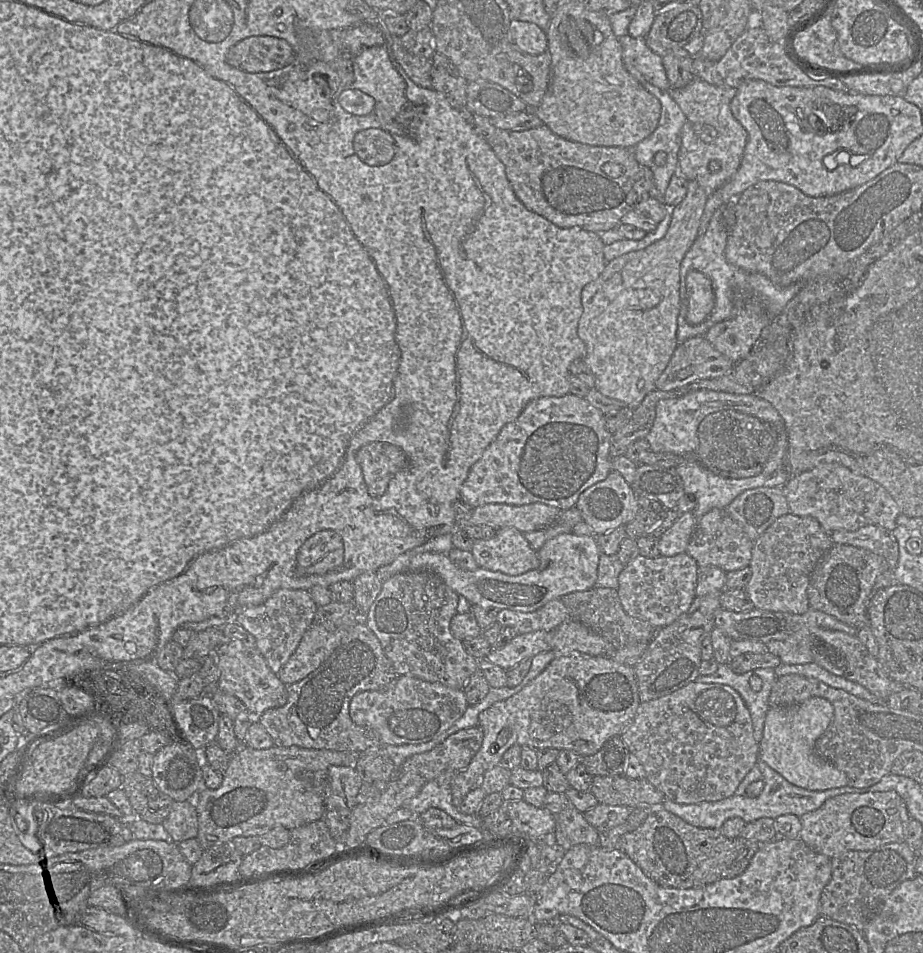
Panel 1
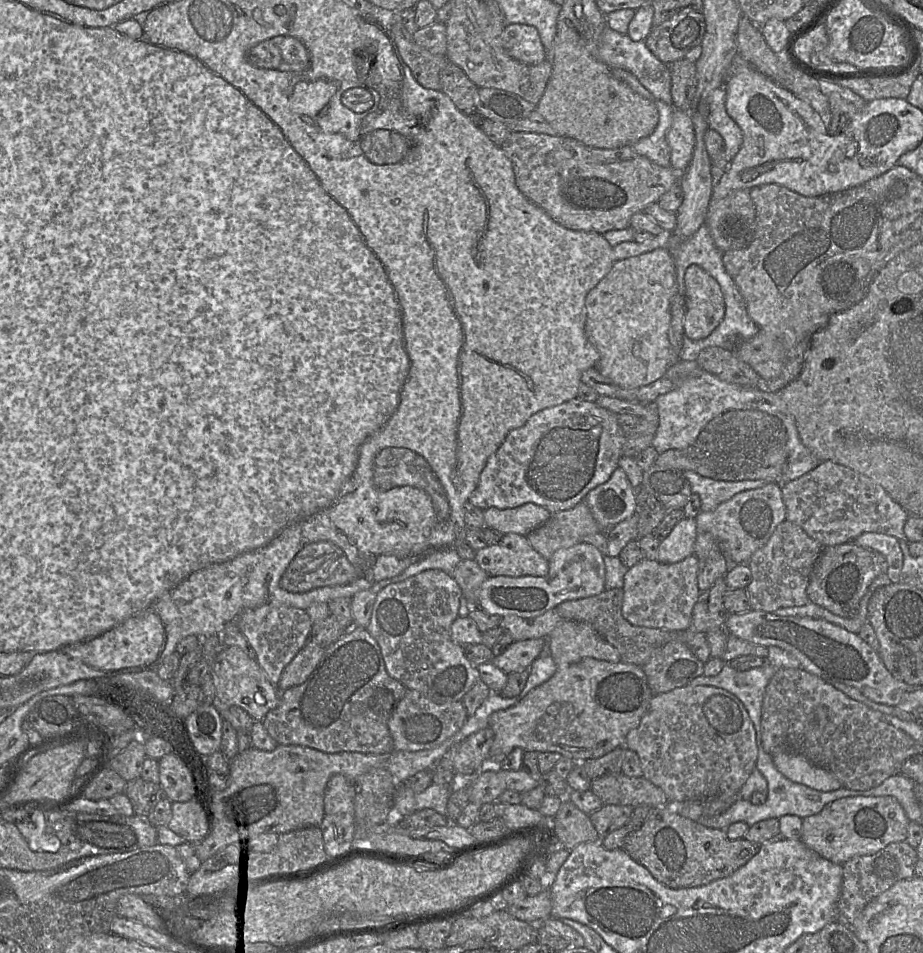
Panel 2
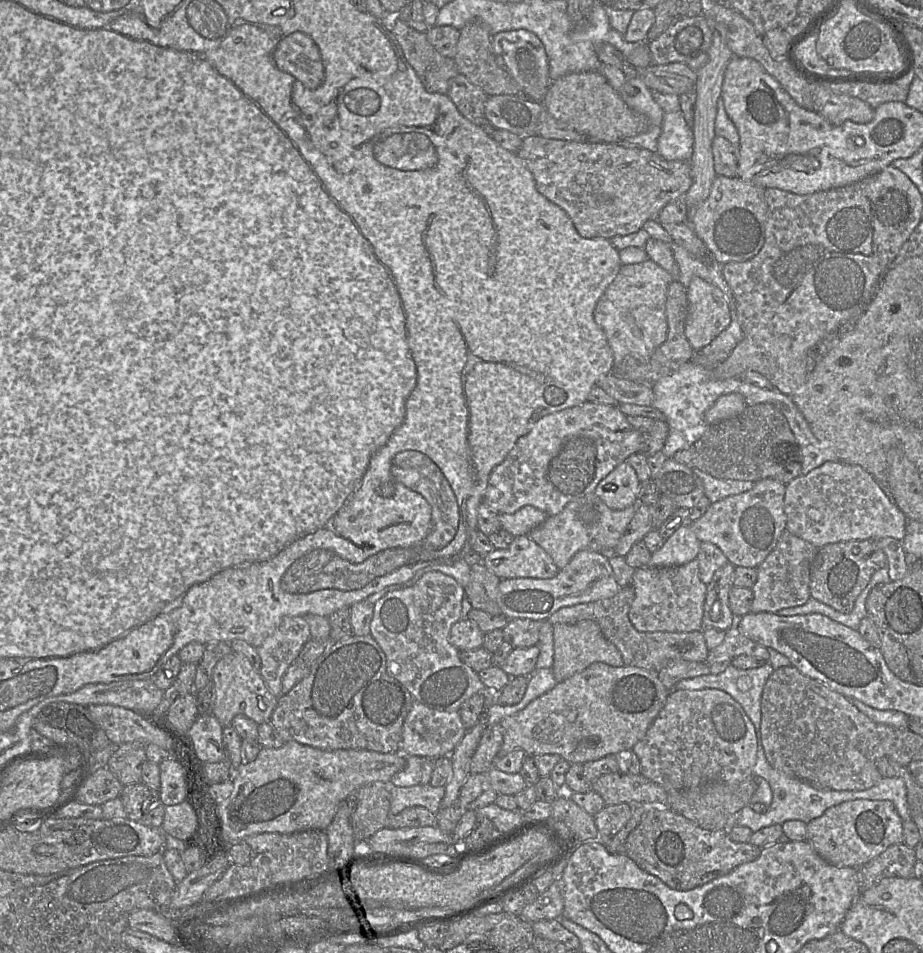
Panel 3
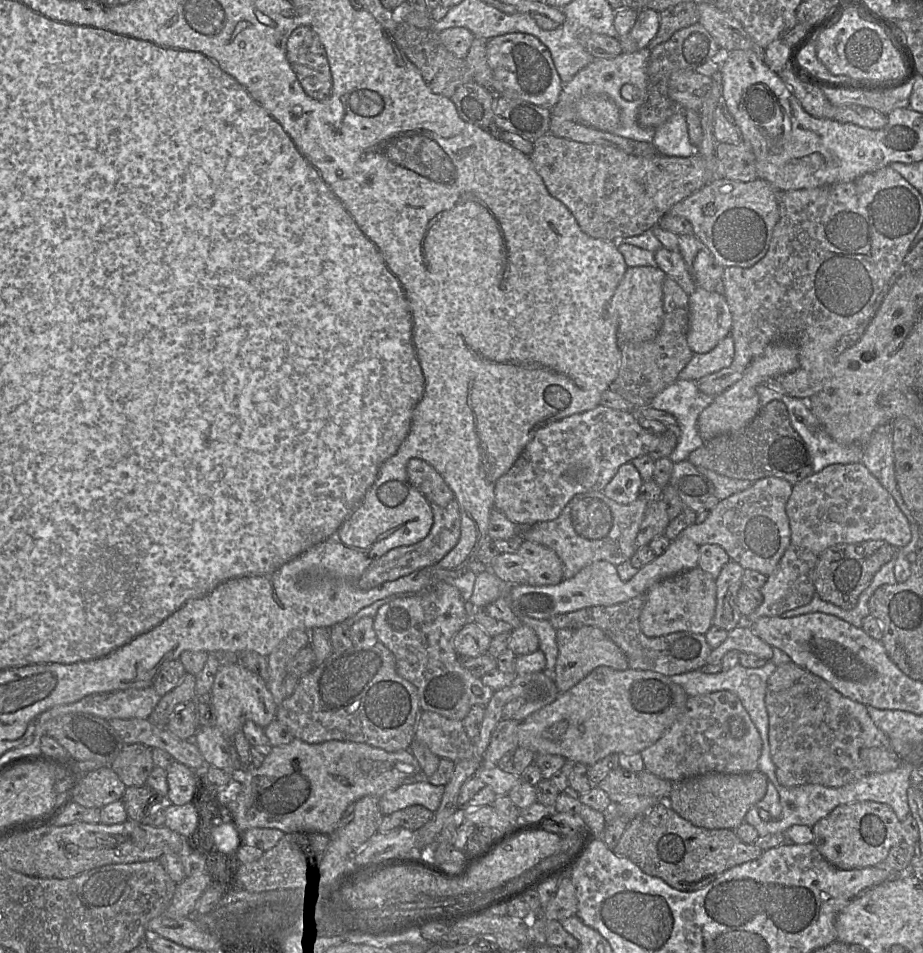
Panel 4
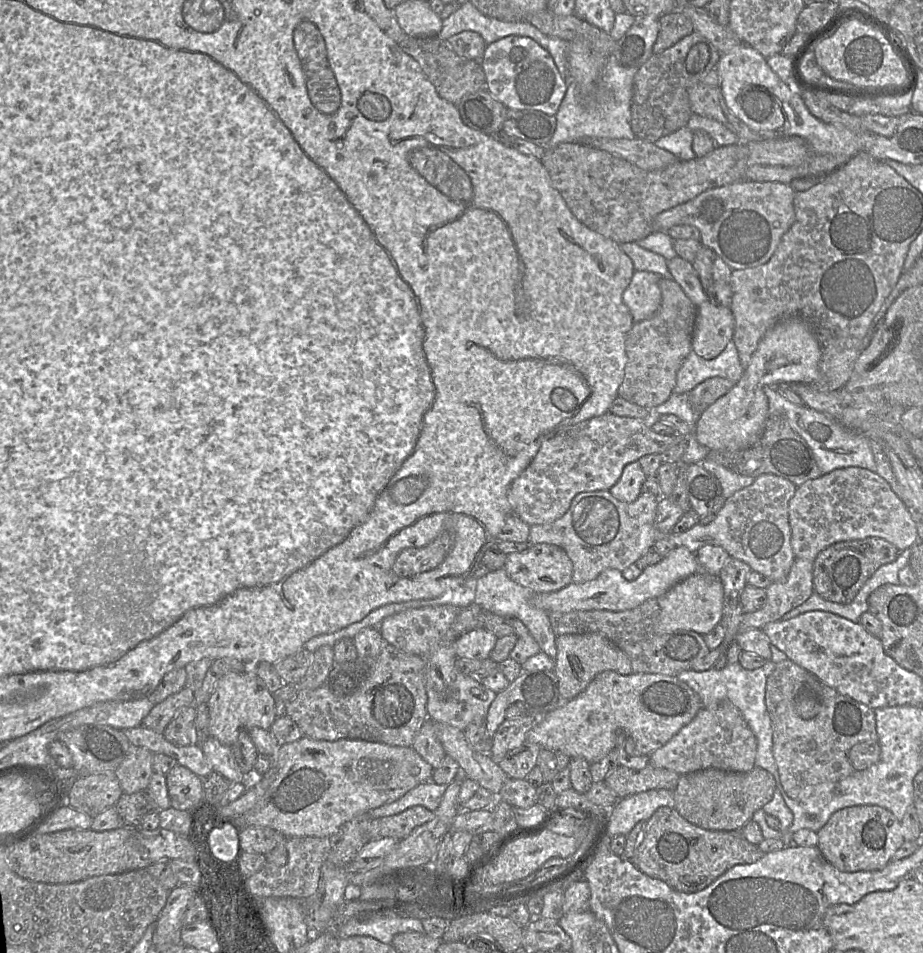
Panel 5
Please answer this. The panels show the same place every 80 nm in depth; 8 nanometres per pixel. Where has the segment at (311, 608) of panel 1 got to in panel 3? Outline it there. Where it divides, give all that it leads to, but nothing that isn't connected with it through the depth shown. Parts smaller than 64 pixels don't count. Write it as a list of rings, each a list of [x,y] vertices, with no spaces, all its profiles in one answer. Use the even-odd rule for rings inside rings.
[[[288,616],[256,647],[261,659],[260,674],[277,698],[283,694],[283,675],[296,661],[310,637],[310,627],[305,616]]]

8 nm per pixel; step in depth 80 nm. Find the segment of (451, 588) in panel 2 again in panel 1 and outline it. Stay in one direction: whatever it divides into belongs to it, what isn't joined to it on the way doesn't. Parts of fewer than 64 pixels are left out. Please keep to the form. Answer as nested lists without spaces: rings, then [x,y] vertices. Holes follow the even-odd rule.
[[[407,571],[383,581],[380,593],[363,614],[362,621],[379,639],[385,655],[398,675],[411,675],[463,690],[470,676],[479,669],[479,660],[470,655],[462,641],[452,635],[450,622],[458,613],[458,600],[459,595],[437,574],[430,571]]]

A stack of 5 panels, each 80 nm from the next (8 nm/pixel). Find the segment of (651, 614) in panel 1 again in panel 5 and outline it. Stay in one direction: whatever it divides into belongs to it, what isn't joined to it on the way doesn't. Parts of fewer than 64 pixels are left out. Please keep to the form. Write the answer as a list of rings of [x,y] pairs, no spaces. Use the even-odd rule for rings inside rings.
[[[698,571],[676,583],[665,594],[657,598],[660,610],[653,630],[657,635],[669,634],[677,630],[692,630],[705,635],[715,626],[720,625],[723,599],[723,585],[719,576]]]

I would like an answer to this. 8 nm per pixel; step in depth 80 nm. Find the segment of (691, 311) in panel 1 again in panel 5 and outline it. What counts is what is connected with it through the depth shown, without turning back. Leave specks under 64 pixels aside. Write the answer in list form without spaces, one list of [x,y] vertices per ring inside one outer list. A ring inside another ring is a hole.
[[[705,300],[697,307],[691,348],[704,359],[717,357],[732,340],[734,317],[730,308]]]

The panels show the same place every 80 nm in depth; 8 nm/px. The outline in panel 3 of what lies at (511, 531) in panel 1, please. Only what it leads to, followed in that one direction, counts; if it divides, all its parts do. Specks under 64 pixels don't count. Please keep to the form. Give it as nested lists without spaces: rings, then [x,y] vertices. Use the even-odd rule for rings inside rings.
[[[528,535],[514,538],[506,549],[494,549],[482,563],[500,579],[555,577],[559,568],[551,556]]]

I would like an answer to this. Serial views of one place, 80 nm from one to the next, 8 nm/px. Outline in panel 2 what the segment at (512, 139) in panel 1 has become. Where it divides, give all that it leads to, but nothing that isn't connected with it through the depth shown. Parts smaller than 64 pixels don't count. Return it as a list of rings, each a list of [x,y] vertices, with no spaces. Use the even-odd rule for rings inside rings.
[[[511,131],[507,140],[500,147],[512,162],[515,182],[522,194],[532,203],[542,208],[554,221],[565,228],[577,231],[597,232],[599,234],[604,234],[605,232],[612,230],[629,228],[631,217],[635,213],[644,212],[648,205],[657,203],[663,194],[669,191],[674,184],[680,182],[683,175],[682,172],[677,171],[672,167],[662,167],[654,163],[645,156],[635,152],[629,145],[613,149],[595,148],[585,145],[582,142],[570,137],[548,135],[545,133]]]

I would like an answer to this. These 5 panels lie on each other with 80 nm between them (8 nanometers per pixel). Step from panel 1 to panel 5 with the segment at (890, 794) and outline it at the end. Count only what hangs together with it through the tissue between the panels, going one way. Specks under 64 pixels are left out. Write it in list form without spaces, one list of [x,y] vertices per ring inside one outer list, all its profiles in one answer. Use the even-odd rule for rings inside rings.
[[[876,805],[851,806],[836,811],[817,836],[817,848],[823,857],[842,872],[882,869],[905,841],[900,821],[889,810]]]

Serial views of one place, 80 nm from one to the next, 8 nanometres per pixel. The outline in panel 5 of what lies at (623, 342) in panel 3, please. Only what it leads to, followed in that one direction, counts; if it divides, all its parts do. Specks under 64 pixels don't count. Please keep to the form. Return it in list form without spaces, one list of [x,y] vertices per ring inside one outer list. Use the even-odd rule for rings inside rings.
[[[635,270],[633,273],[622,298],[634,322],[649,319],[658,311],[661,304],[661,278],[660,275],[648,271]]]

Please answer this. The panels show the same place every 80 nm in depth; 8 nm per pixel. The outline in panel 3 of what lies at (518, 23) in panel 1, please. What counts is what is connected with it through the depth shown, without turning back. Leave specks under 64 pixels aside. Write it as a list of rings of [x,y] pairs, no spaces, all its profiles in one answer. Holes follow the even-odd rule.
[[[526,29],[503,31],[492,36],[492,45],[500,63],[519,85],[522,94],[541,103],[552,80],[545,47],[539,37]]]

